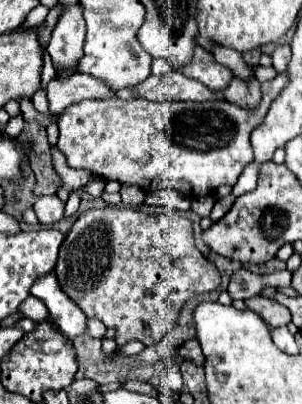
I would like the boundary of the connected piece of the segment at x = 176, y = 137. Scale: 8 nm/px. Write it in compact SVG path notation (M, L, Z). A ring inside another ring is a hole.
M278 73L272 81L262 83L262 103L258 109L248 111L238 105L232 105L224 99L214 101L168 101L154 103L146 99L94 99L80 101L64 109L58 119L60 139L58 149L66 155L66 161L72 169L92 171L106 181L118 181L122 185L136 185L144 191L158 189L176 189L188 197L204 197L214 193L220 185L236 185L242 169L252 161L250 133L256 125L262 123L264 115L270 109L270 103L286 87L286 73Z

